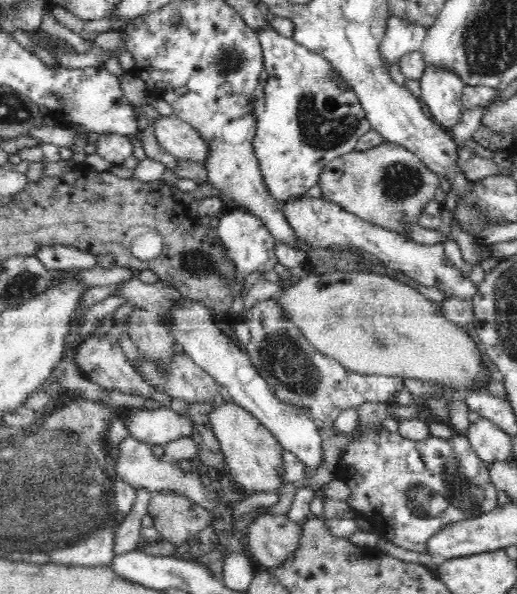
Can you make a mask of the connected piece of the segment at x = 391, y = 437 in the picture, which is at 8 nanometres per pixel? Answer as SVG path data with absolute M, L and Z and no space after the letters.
M378 424L352 439L342 451L336 478L350 489L347 503L352 510L367 520L384 540L406 550L426 553L426 542L437 532L450 524L486 514L498 506L498 490L490 479L487 465L472 450L466 434L455 431L450 440L431 434L426 440L416 442Z

